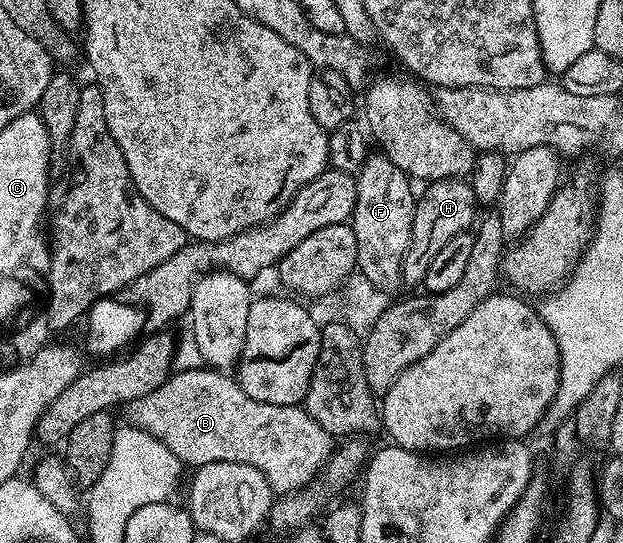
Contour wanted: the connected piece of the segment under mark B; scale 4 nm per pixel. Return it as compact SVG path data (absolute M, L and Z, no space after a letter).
M209 367L200 369L185 369L175 372L167 379L163 385L156 387L156 391L152 391L148 395L144 395L140 399L129 402L125 406L124 412L130 416L129 424L135 429L142 429L145 433L151 433L156 439L160 439L160 443L164 443L164 447L168 447L168 451L172 451L172 455L176 455L176 459L181 461L183 466L197 467L207 465L208 463L248 463L252 467L256 467L268 479L268 483L273 487L275 494L283 495L296 492L298 489L304 488L306 485L313 483L318 477L329 460L331 454L336 449L335 438L328 431L324 431L324 427L320 427L320 423L316 423L316 419L312 419L312 415L308 415L302 405L273 405L272 403L260 403L256 399L252 399L238 386L237 380L233 376L227 375L225 372Z

